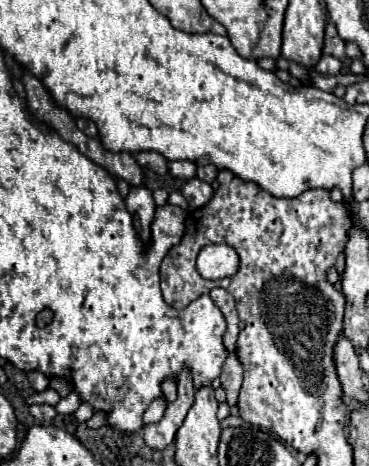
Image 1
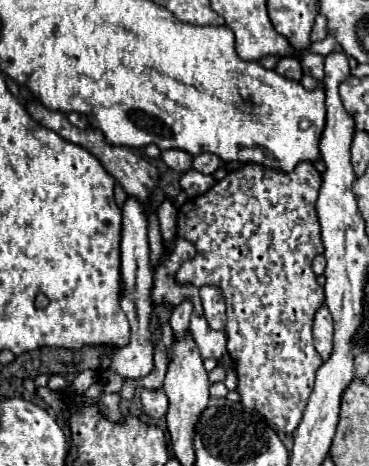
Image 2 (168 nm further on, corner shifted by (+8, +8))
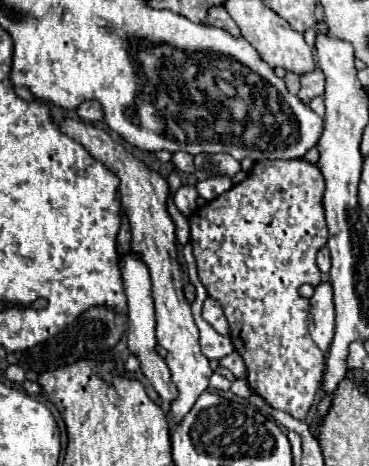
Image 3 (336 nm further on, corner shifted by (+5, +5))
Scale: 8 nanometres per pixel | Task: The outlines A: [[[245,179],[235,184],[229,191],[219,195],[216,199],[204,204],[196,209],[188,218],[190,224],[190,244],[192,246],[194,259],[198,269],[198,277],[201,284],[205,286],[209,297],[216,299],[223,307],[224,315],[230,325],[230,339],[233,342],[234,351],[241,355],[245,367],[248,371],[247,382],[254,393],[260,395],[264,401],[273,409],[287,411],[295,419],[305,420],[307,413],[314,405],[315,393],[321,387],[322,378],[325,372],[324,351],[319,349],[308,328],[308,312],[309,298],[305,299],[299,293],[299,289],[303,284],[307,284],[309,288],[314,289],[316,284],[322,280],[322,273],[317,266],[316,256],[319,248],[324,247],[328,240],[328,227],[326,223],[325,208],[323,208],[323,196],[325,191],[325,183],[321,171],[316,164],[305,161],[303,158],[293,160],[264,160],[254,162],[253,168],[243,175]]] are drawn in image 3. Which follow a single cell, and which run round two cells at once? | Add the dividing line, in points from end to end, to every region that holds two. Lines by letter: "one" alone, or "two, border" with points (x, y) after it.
A: one

